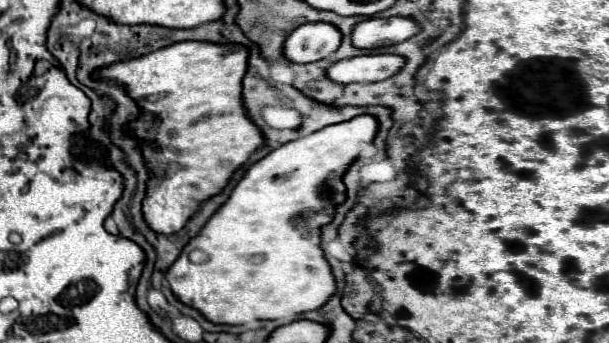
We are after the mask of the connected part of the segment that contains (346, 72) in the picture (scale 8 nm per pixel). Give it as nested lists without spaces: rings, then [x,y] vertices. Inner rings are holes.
[[[367,54],[335,62],[327,68],[325,76],[335,84],[353,82],[381,82],[397,74],[405,64],[403,56],[395,54]]]

